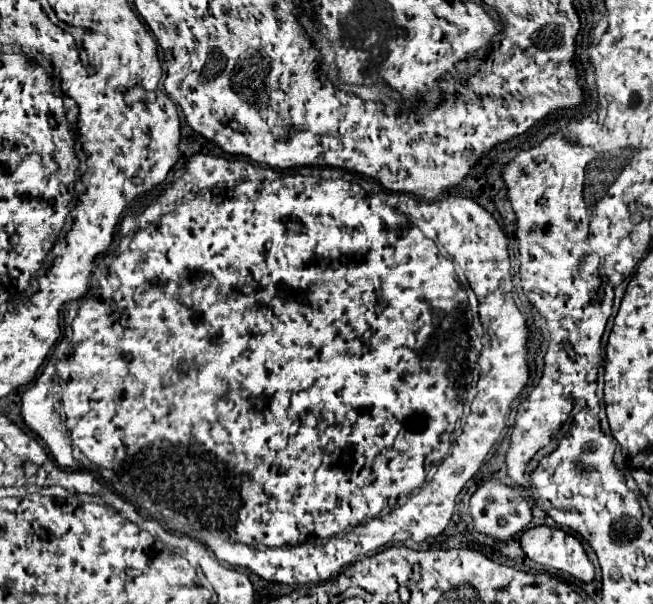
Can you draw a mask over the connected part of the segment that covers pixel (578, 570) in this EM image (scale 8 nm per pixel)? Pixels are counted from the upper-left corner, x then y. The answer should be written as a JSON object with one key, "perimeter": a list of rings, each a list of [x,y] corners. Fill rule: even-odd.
{"perimeter":[[[535,526],[521,536],[523,552],[549,570],[563,570],[583,582],[591,582],[595,576],[583,544],[561,528]]]}

